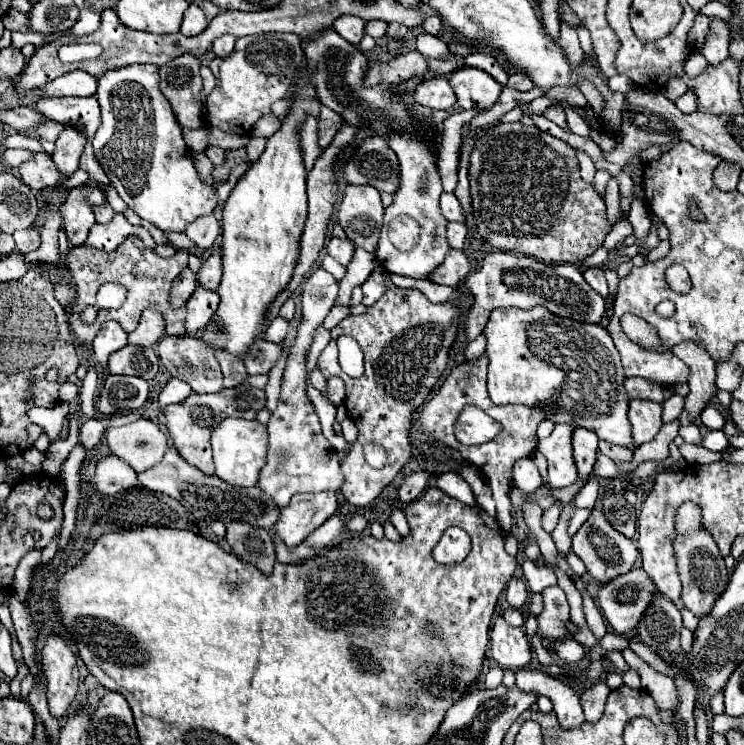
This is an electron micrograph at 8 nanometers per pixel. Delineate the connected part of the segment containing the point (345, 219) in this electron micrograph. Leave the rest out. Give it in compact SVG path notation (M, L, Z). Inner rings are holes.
M348 184L338 206L338 222L356 246L374 252L382 228L382 212L378 190L372 186Z

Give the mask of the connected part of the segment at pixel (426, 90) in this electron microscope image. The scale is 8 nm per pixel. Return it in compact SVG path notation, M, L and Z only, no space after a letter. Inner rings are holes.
M434 76L420 82L414 92L414 98L420 106L432 108L432 110L450 110L456 104L454 88L444 76Z

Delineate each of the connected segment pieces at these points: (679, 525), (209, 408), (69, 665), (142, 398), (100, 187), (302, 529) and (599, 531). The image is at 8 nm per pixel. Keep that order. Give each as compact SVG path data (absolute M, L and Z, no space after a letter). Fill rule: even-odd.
M684 502L676 508L676 538L674 538L674 554L678 562L678 572L682 580L682 602L696 616L702 616L710 610L722 588L728 582L728 570L724 566L724 558L710 536L710 532L702 524L702 510L694 502Z
M248 384L236 386L236 388L224 388L222 392L216 394L190 394L184 402L180 404L172 404L164 408L164 418L166 418L166 430L168 436L174 444L174 448L178 450L178 454L192 466L200 468L204 474L214 474L214 464L212 464L212 450L210 450L210 434L214 430L214 426L218 426L218 422L222 418L228 416L238 416L238 418L246 418L246 420L254 420L256 414L266 406L266 394L264 390L252 388Z
M50 636L46 640L46 646L42 648L42 672L46 676L46 698L48 698L50 714L58 720L64 720L78 692L78 666L76 666L74 652L58 636Z
M108 376L104 380L98 412L104 416L118 414L122 410L136 410L148 400L148 382L138 376Z
M82 184L72 190L68 190L66 202L60 208L64 228L68 234L68 240L74 246L82 246L88 230L96 224L94 218L94 206L108 204L104 184Z
M318 492L318 494L296 494L286 508L280 510L276 522L276 534L280 540L294 548L308 534L312 534L318 526L322 526L338 508L334 492Z
M596 508L592 510L590 518L582 524L582 528L572 536L572 552L582 558L588 572L598 582L606 582L608 578L616 578L618 574L630 572L638 558L638 548L634 546L634 542L630 538L622 536L618 530L614 530L608 524L608 520L604 518L604 514Z

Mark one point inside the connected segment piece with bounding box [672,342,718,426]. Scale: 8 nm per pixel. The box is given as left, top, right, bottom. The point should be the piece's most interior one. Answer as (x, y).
(702, 381)

